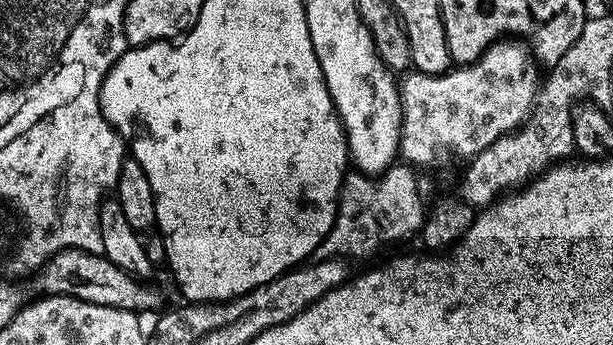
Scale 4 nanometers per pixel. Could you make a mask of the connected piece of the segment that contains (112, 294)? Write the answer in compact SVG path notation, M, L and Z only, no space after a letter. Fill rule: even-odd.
M63 249L60 253L54 253L39 270L37 280L40 294L76 297L85 303L114 309L144 311L143 309L157 308L163 301L162 295L153 286L147 285L151 283L121 271L121 267L114 265L107 257L98 253L87 253L83 249Z

